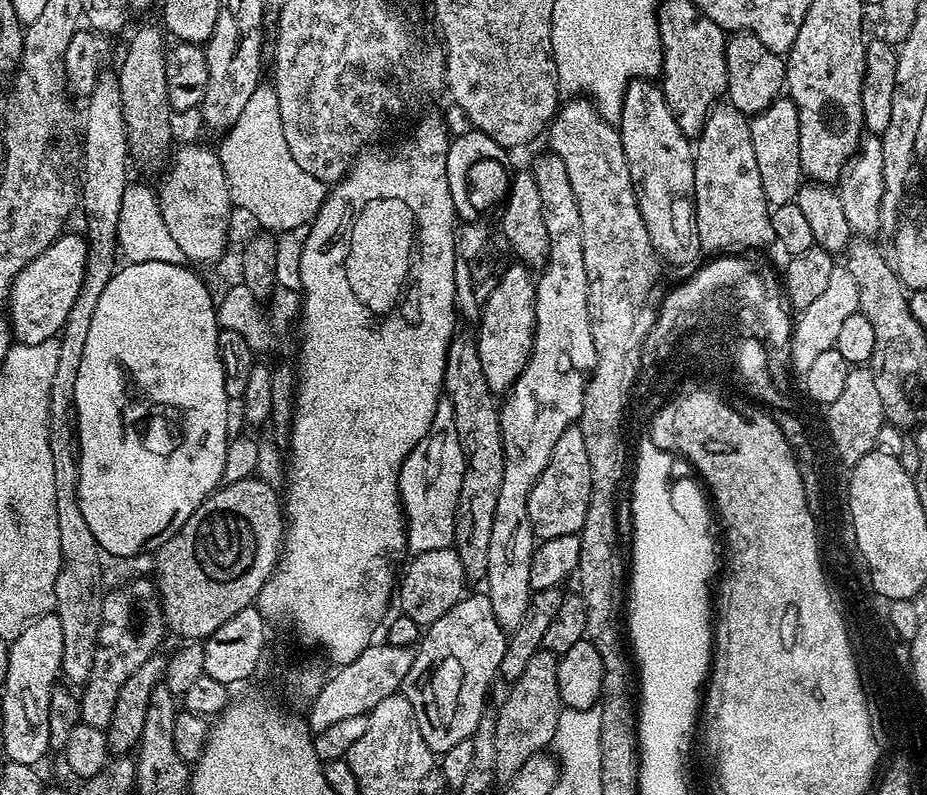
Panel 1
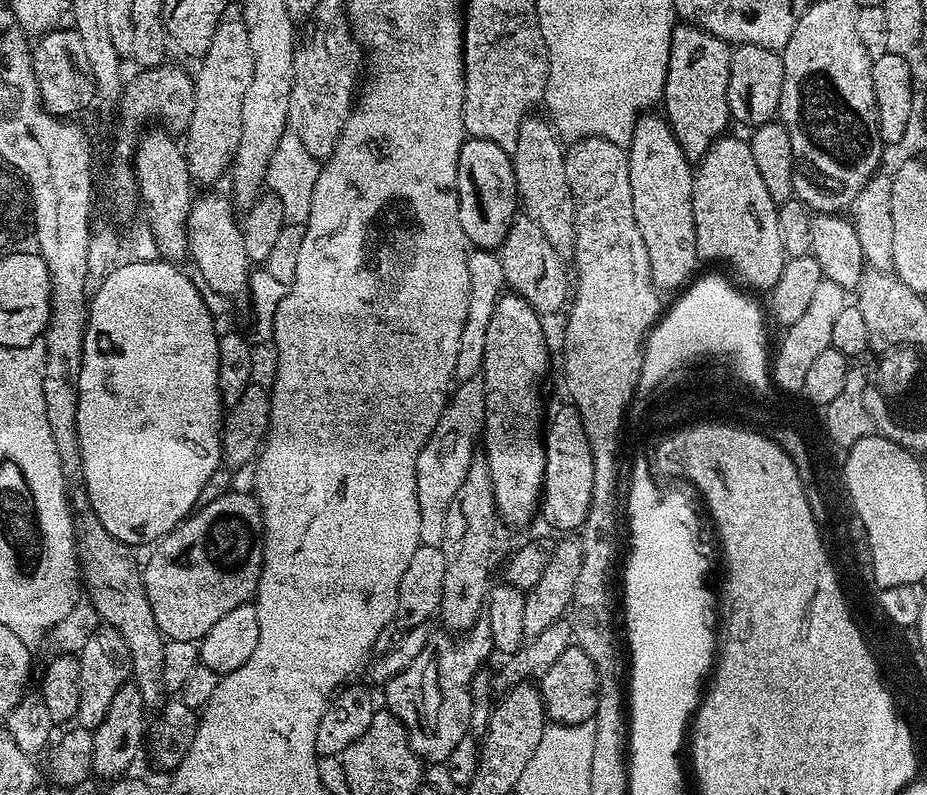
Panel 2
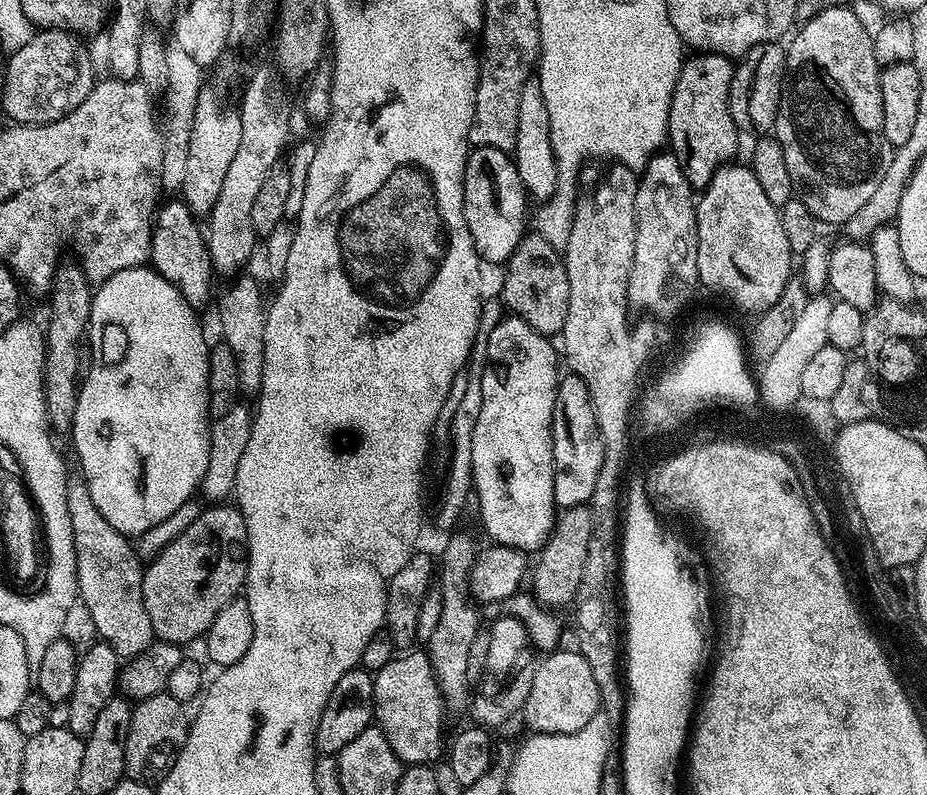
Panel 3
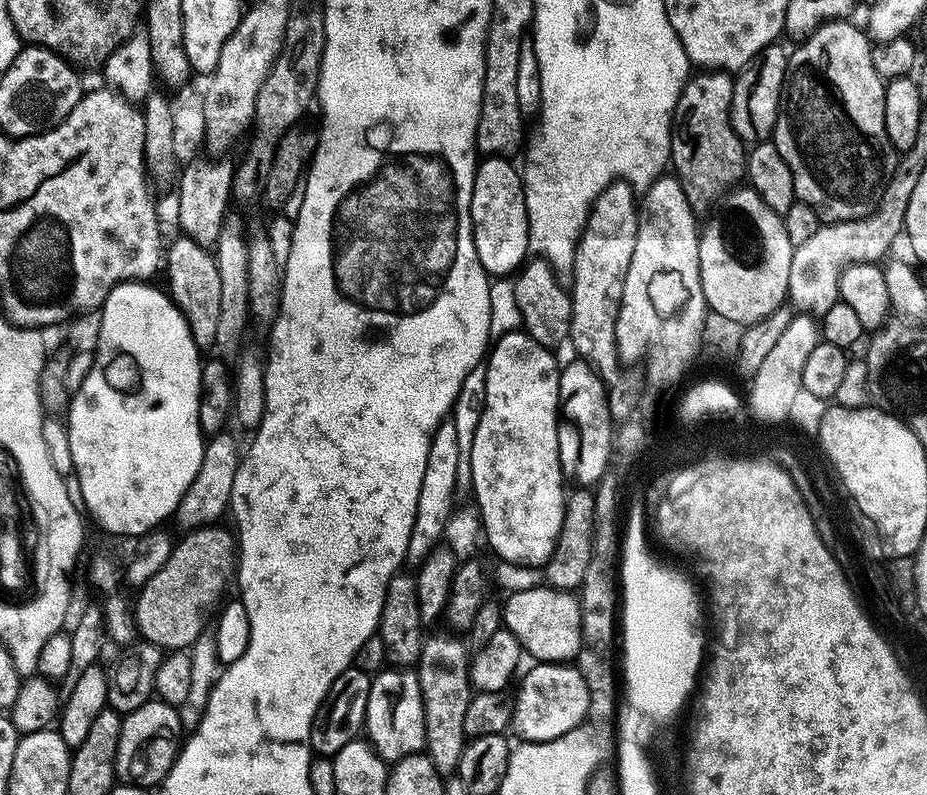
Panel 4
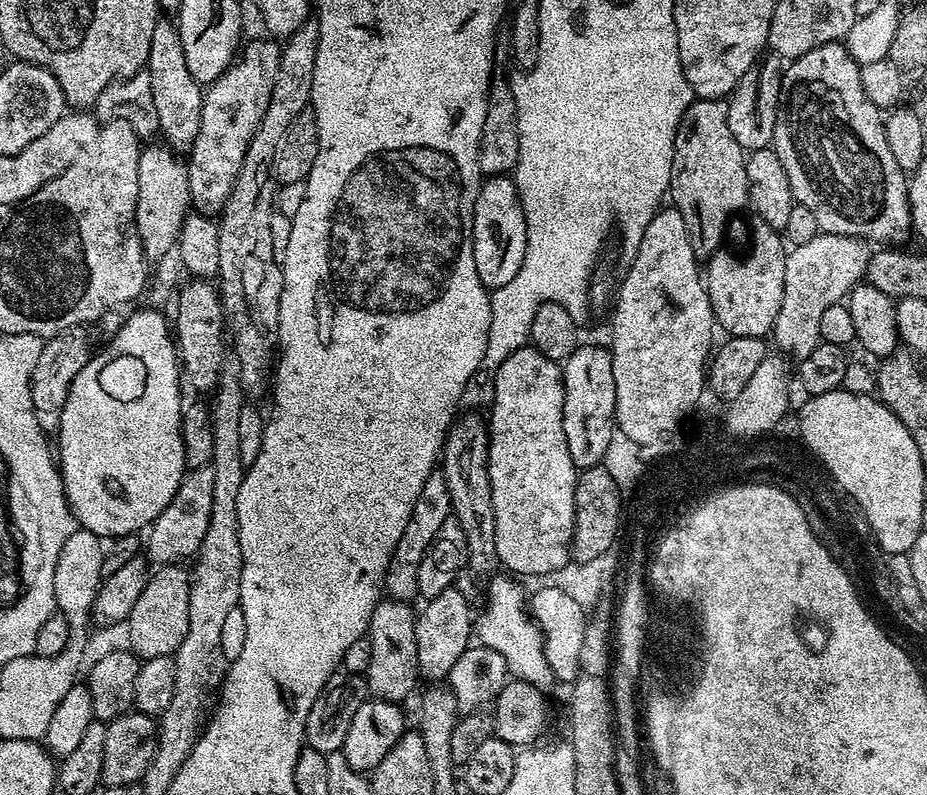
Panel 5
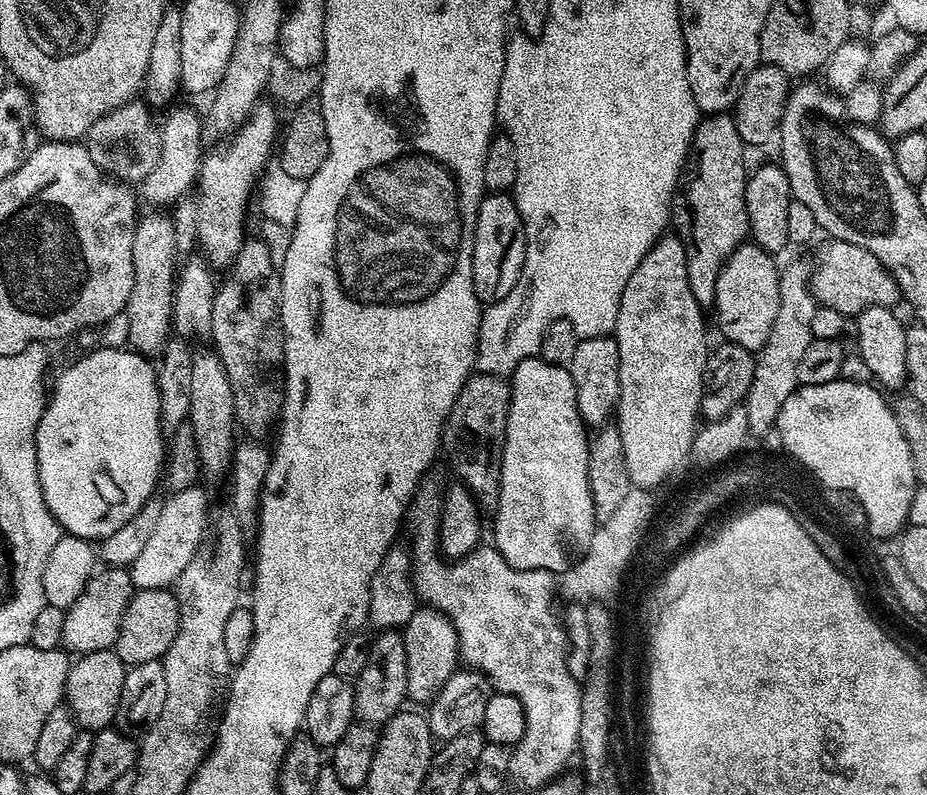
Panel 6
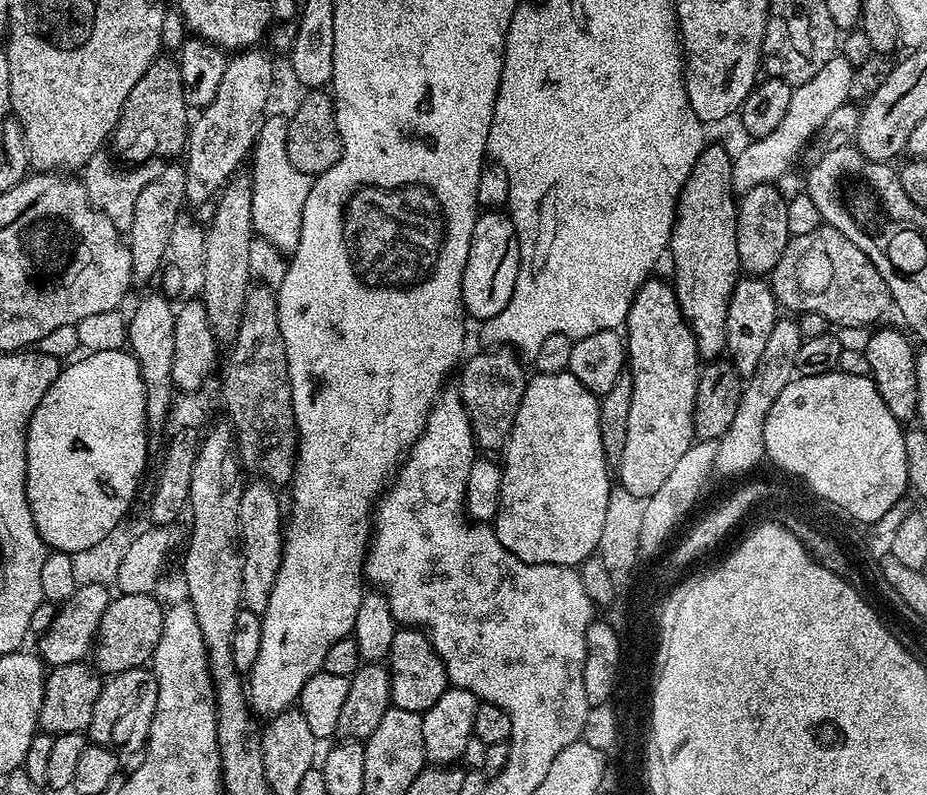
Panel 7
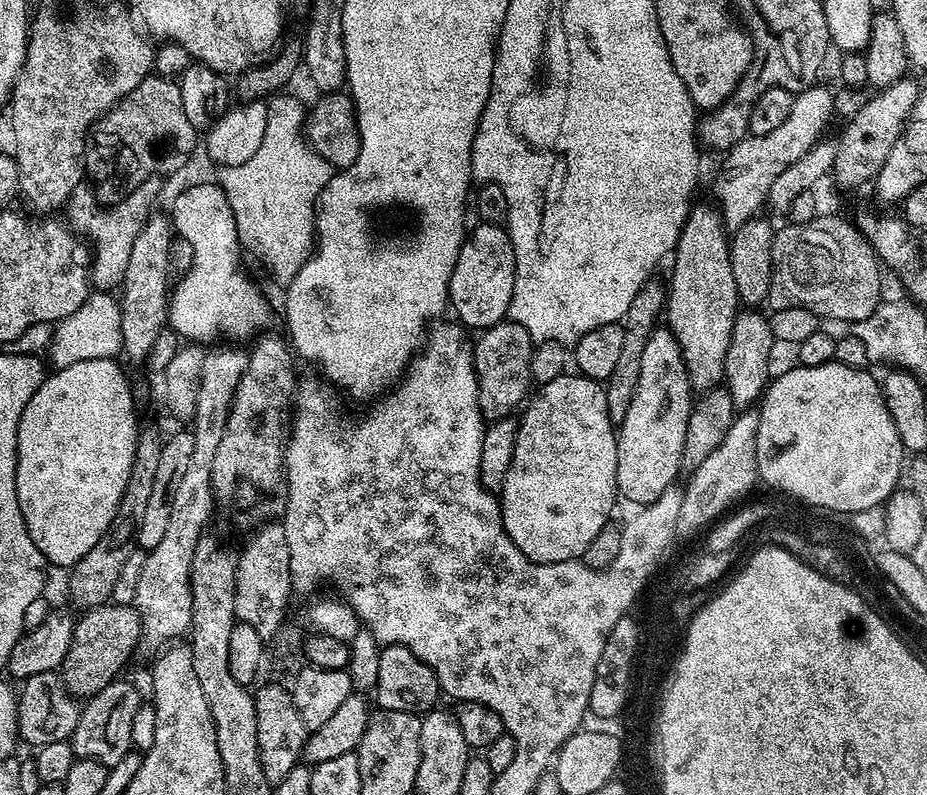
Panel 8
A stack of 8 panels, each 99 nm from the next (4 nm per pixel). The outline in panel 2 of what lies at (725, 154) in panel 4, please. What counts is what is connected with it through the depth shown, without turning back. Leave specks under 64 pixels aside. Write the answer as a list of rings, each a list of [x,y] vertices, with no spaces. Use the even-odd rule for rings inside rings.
[[[680,22],[672,29],[662,109],[678,146],[682,146],[682,154],[690,162],[703,160],[712,145],[727,133],[724,131],[730,125],[728,83],[732,54],[727,40],[711,36],[694,24]]]

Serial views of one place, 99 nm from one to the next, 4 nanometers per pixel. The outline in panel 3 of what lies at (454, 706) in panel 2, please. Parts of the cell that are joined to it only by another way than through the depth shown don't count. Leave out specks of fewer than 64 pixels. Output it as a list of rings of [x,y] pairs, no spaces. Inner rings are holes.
[[[416,651],[393,655],[392,660],[374,674],[375,723],[384,731],[386,742],[390,742],[394,754],[398,754],[400,763],[405,766],[431,765],[441,759],[446,748],[444,695],[440,692],[427,651]]]

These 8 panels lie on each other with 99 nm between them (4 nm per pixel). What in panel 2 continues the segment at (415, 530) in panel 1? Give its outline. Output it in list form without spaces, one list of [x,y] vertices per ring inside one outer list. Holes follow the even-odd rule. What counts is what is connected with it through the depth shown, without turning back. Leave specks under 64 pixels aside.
[[[483,379],[463,381],[451,393],[448,407],[440,415],[440,421],[426,446],[418,454],[416,463],[416,497],[420,507],[420,542],[438,548],[442,542],[442,534],[446,531],[446,510],[458,486],[466,480],[466,470],[474,458],[472,442],[474,430],[484,423],[486,410],[486,390]]]

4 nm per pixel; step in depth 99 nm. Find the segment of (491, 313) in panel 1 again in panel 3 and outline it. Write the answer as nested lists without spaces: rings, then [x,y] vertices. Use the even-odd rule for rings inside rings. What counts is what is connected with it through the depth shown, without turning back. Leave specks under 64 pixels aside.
[[[511,314],[505,315],[498,326],[486,334],[486,340],[488,361],[484,364],[484,373],[478,377],[482,390],[482,410],[478,410],[478,422],[474,422],[474,438],[470,446],[474,500],[480,503],[480,520],[488,531],[489,541],[532,554],[544,547],[558,515],[554,502],[552,449],[552,415],[556,387],[562,379],[558,348],[552,345],[549,337],[534,330],[534,326]]]

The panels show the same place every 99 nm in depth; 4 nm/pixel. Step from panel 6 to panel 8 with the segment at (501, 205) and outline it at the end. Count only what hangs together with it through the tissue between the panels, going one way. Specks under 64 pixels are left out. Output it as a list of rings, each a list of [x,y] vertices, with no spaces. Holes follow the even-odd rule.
[[[487,222],[477,223],[477,228],[467,233],[460,247],[458,262],[454,262],[454,274],[450,274],[448,302],[455,319],[465,329],[483,330],[499,324],[508,315],[508,307],[514,294],[514,246],[508,237],[507,227]]]

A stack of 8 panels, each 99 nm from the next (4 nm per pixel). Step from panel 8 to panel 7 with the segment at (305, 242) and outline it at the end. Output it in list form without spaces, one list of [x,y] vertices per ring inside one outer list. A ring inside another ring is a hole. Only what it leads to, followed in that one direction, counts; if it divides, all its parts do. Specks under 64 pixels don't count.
[[[268,116],[260,128],[256,147],[250,156],[252,164],[252,230],[257,237],[272,243],[279,252],[291,254],[296,251],[302,238],[302,210],[312,189],[313,177],[299,172],[288,157],[288,122],[282,117]]]

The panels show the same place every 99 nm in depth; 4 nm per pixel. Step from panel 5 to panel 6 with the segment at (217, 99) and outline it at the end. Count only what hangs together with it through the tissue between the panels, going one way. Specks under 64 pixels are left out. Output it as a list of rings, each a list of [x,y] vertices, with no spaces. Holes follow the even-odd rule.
[[[270,102],[256,104],[248,120],[227,139],[220,149],[209,151],[201,160],[197,180],[198,191],[194,199],[198,206],[198,248],[203,259],[213,269],[227,270],[238,258],[238,250],[244,244],[244,219],[248,216],[248,203],[253,203],[254,193],[262,169],[267,167],[270,152],[275,149],[280,125],[276,120],[277,109]]]

